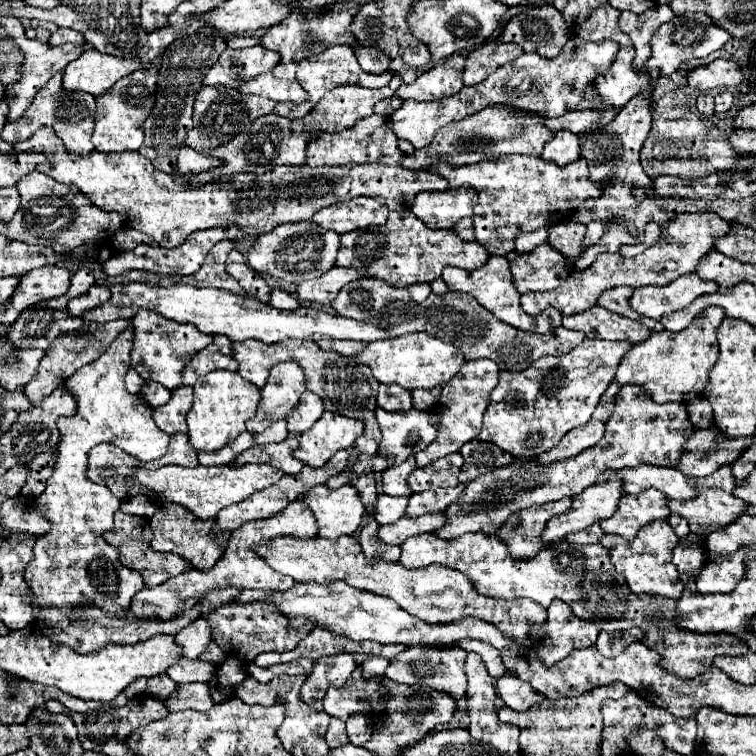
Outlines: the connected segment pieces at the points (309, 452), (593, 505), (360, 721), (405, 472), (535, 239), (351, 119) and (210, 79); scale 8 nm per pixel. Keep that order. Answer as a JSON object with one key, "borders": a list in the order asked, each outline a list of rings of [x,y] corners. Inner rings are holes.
{"borders":[[[[324,411],[324,415],[304,433],[300,433],[298,437],[298,449],[294,453],[294,457],[298,461],[302,461],[304,465],[310,465],[310,467],[322,467],[336,451],[340,449],[348,449],[354,445],[356,437],[362,435],[364,431],[364,425],[358,421],[358,419],[348,419],[348,417],[342,417],[342,415],[332,415],[330,411]]],[[[610,477],[604,483],[594,483],[592,487],[584,489],[580,495],[572,499],[570,511],[550,519],[550,523],[544,529],[544,541],[558,543],[568,533],[582,531],[592,523],[598,523],[614,515],[618,501],[624,495],[622,485],[622,479]]],[[[352,715],[352,719],[346,721],[350,743],[362,745],[366,739],[366,715]]],[[[412,457],[412,459],[406,459],[402,465],[392,465],[388,471],[384,471],[382,473],[384,493],[392,497],[410,497],[412,489],[406,479],[414,469],[416,469],[416,461]]],[[[546,229],[544,231],[534,231],[532,235],[520,235],[520,239],[516,239],[516,251],[518,253],[530,253],[534,247],[544,243],[544,235],[548,235]]],[[[394,77],[382,89],[362,89],[360,85],[340,85],[326,93],[314,111],[304,117],[304,123],[312,131],[338,133],[354,127],[362,117],[374,113],[374,105],[380,99],[388,99],[402,85],[402,77]],[[338,91],[348,91],[348,97],[340,97]]],[[[256,45],[248,49],[226,49],[216,65],[206,73],[204,85],[240,87],[256,75],[272,71],[280,63],[280,55]]]]}

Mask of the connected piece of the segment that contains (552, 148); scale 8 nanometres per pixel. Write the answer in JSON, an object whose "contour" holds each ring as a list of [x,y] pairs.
{"contour":[[[558,131],[552,141],[546,143],[542,159],[552,159],[554,163],[572,163],[580,157],[580,137],[572,131]]]}

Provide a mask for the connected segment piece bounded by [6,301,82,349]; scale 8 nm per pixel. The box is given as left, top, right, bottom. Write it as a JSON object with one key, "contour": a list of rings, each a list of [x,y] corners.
{"contour":[[[44,301],[32,307],[32,311],[24,311],[12,325],[12,331],[8,331],[6,339],[18,349],[48,349],[58,335],[76,331],[80,325],[80,319],[70,319],[68,311],[54,311],[48,307],[48,301]]]}

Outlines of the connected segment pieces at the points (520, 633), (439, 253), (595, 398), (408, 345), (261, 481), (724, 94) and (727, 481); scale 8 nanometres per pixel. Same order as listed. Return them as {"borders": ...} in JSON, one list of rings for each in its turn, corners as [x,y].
{"borders":[[[[352,535],[338,537],[336,541],[322,539],[322,537],[310,537],[310,539],[276,537],[268,543],[252,547],[252,551],[256,551],[274,571],[282,575],[290,575],[296,583],[330,583],[330,581],[342,579],[360,591],[394,599],[410,615],[416,615],[424,619],[426,623],[452,623],[468,615],[480,617],[496,625],[504,637],[524,647],[534,645],[536,631],[548,619],[546,609],[534,603],[532,599],[504,601],[504,599],[480,595],[466,575],[450,567],[428,565],[420,569],[406,569],[400,563],[392,565],[384,561],[376,561],[374,565],[368,565],[364,553],[360,551],[360,543]]],[[[392,211],[388,223],[382,227],[344,233],[336,265],[354,267],[396,287],[410,287],[416,283],[432,283],[442,275],[444,267],[460,267],[466,271],[480,269],[486,265],[488,257],[488,251],[476,241],[462,241],[450,229],[432,231],[412,211]]],[[[584,339],[570,353],[542,357],[520,373],[502,371],[500,383],[490,395],[490,407],[478,439],[494,443],[518,459],[534,459],[550,451],[570,429],[590,421],[600,397],[616,375],[620,359],[630,347],[632,343]]],[[[410,333],[400,335],[400,339],[386,339],[368,343],[364,351],[356,355],[360,363],[368,365],[374,371],[374,377],[380,383],[396,383],[408,391],[412,389],[436,389],[444,387],[454,375],[460,373],[462,365],[466,363],[462,351],[452,345],[444,343],[442,339],[430,335],[430,333]]],[[[166,465],[160,467],[156,471],[148,471],[148,469],[140,469],[134,475],[134,481],[156,489],[156,493],[160,497],[168,497],[174,503],[186,507],[188,511],[192,511],[198,519],[212,519],[216,517],[216,513],[228,505],[240,503],[244,499],[248,499],[252,493],[262,491],[274,483],[278,483],[282,479],[282,471],[272,467],[272,465],[244,465],[244,467],[194,467],[194,469],[186,469],[186,467],[178,467],[178,465]]],[[[720,91],[720,93],[716,93],[714,99],[716,99],[716,113],[718,115],[726,113],[732,107],[732,101],[734,101],[734,97],[732,97],[730,91]]],[[[720,467],[720,471],[716,471],[714,475],[702,477],[702,479],[688,479],[690,483],[696,483],[696,487],[700,487],[700,495],[692,501],[670,501],[670,511],[682,515],[684,519],[688,519],[690,531],[696,535],[704,535],[708,537],[712,531],[718,531],[722,527],[728,527],[730,523],[734,523],[740,515],[744,515],[748,503],[744,503],[742,499],[736,499],[732,495],[734,491],[734,475],[732,475],[732,467]]]]}

